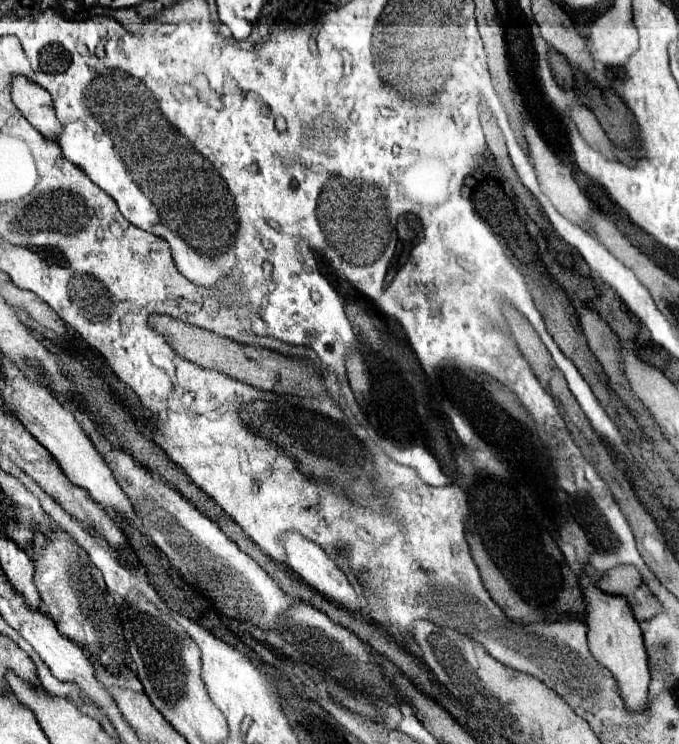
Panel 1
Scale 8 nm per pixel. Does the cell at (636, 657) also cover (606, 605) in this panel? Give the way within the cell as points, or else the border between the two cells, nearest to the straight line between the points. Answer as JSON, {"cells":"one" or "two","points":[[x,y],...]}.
{"cells":"one","points":[[614,636]]}

